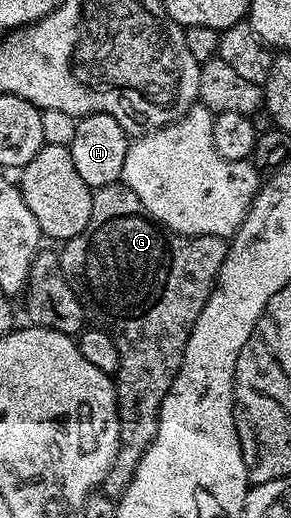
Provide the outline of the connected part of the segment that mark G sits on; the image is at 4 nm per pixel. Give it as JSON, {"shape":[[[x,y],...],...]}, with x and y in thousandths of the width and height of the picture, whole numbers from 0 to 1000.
{"shape":[[[405,351],[323,369],[299,436],[258,459],[220,465],[213,479],[223,481],[203,486],[210,519],[244,560],[292,593],[302,616],[361,639],[395,660],[395,676],[409,676],[395,747],[416,859],[395,876],[388,909],[361,917],[340,944],[364,961],[399,969],[436,938],[450,938],[457,909],[546,830],[553,778],[574,753],[588,753],[588,737],[601,737],[615,722],[629,676],[643,676],[643,653],[711,575],[732,566],[787,471],[766,456],[632,456],[567,440],[426,351]]]}

